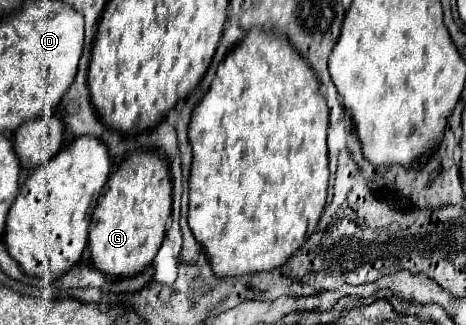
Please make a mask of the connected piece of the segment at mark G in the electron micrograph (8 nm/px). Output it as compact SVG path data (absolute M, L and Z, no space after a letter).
M156 151L126 157L108 177L92 213L88 235L92 265L110 277L126 277L146 269L160 249L170 213L172 179L168 163Z

